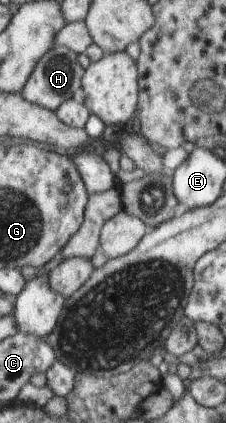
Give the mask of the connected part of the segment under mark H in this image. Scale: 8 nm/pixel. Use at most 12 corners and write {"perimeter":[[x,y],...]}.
{"perimeter":[[54,46],[20,91],[54,111],[78,98],[84,67],[75,51]]}

